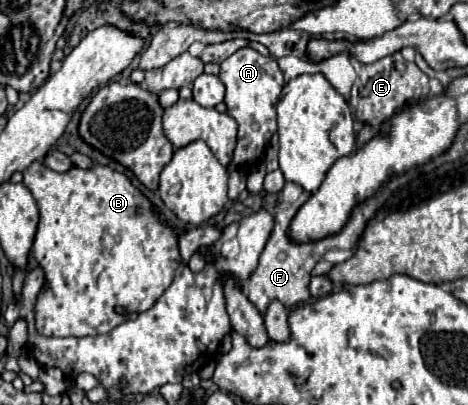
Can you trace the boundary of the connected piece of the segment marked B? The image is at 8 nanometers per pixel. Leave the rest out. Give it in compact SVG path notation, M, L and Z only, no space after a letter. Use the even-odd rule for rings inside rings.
M34 161L28 167L24 185L30 189L40 209L34 257L46 275L46 285L36 301L36 329L42 335L84 337L108 333L124 323L128 313L148 311L148 307L152 307L152 303L156 303L156 299L170 287L180 263L176 233L158 221L150 201L124 173L106 165L94 165L90 169L70 167L64 173L56 173L42 161ZM118 307L126 313L118 313Z

